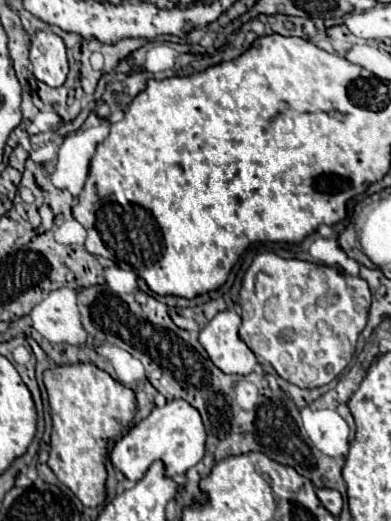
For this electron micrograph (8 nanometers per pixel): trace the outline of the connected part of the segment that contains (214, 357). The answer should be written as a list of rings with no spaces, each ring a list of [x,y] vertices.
[[[233,309],[221,311],[209,321],[205,329],[201,329],[199,341],[205,347],[209,359],[223,373],[249,375],[257,365],[257,357],[241,341],[239,325],[241,317]]]

